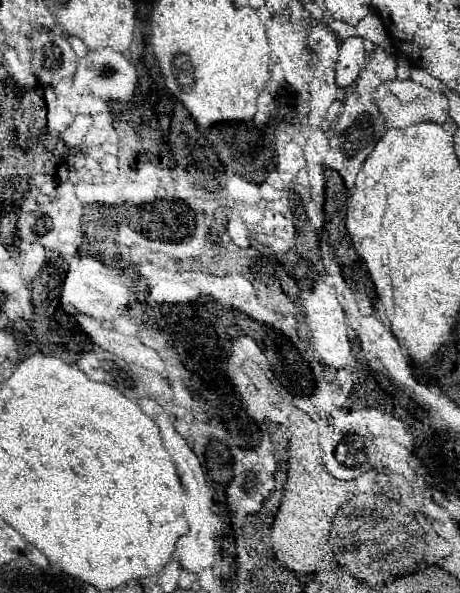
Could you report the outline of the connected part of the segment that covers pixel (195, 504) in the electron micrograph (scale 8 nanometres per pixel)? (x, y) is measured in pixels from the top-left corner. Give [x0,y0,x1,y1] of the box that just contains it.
[141,395,215,575]

